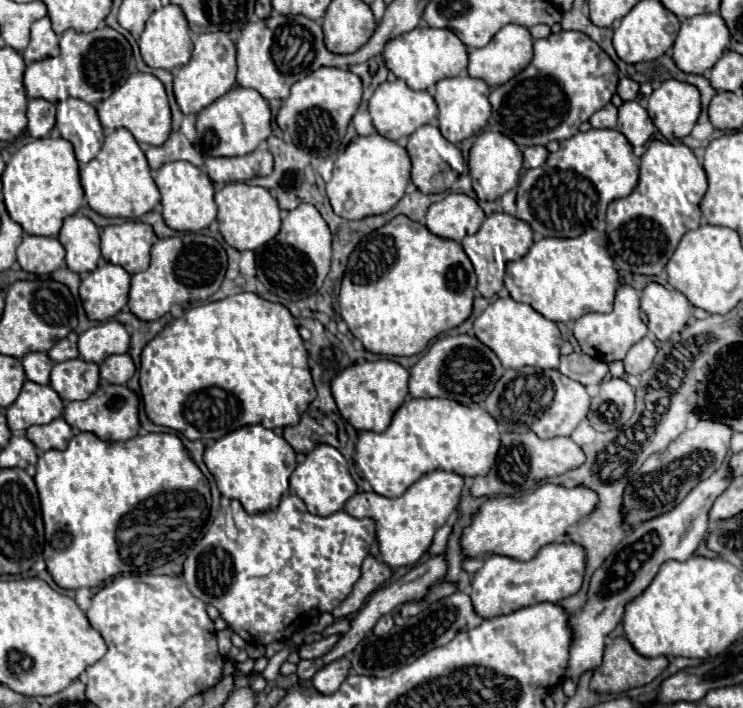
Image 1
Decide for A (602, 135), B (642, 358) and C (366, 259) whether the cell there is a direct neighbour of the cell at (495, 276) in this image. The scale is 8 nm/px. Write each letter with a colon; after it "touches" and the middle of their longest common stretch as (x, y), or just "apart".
A: touches (525, 222)
B: apart
C: touches (471, 264)

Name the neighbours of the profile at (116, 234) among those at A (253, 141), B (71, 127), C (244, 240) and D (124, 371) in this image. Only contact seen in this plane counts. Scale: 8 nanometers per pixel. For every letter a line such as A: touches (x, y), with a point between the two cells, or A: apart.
A: apart
B: apart
C: apart
D: apart

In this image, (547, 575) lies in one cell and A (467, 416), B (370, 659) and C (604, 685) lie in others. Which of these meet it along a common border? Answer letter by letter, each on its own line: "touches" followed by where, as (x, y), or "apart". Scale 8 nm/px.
A: apart
B: touches (474, 608)
C: apart

